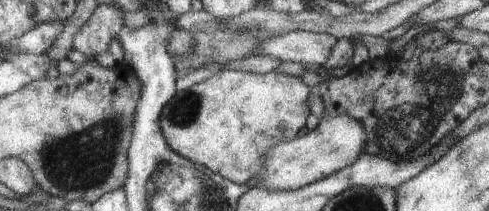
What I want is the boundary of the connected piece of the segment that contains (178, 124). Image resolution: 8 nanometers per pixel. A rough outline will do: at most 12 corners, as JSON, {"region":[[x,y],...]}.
{"region":[[224,68],[160,112],[169,148],[235,184],[309,114],[300,76]]}

